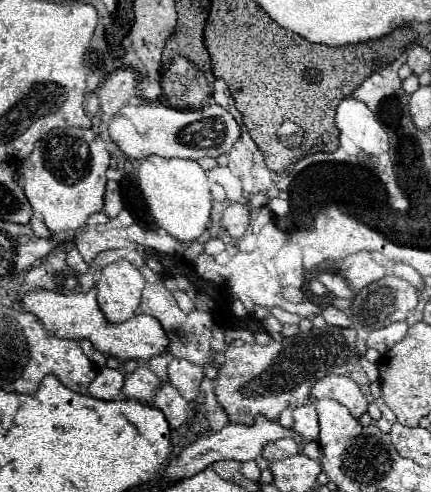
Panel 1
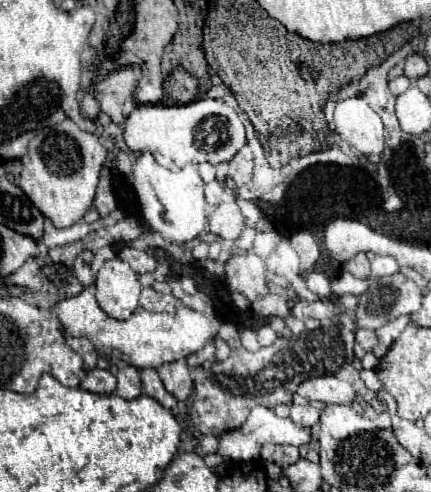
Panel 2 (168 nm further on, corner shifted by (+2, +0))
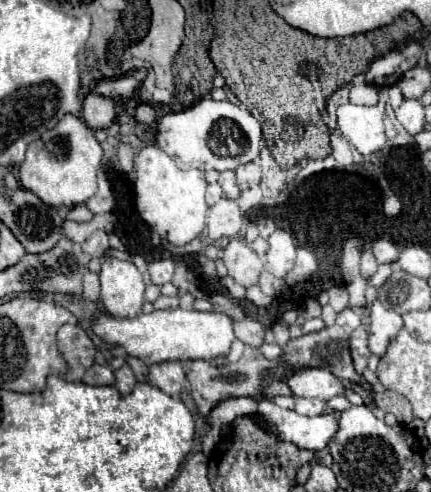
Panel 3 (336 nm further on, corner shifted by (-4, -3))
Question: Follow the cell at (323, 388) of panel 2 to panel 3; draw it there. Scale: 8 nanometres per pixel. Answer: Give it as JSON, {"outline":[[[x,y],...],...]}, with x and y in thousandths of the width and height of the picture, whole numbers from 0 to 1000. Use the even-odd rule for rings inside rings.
{"outline":[[[698,748],[675,752],[666,764],[666,785],[680,801],[703,809],[763,813],[782,801],[796,801],[796,780],[759,748]]]}

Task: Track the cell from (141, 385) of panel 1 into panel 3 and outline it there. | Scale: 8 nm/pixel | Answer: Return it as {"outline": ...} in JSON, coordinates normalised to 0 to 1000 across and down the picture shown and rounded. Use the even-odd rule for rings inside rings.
{"outline":[[[285,740],[276,752],[267,752],[267,789],[276,793],[276,797],[285,797],[285,801],[299,801],[304,793],[309,793],[309,785],[313,785],[313,760],[309,760],[309,752],[304,752],[304,744],[299,740]]]}

